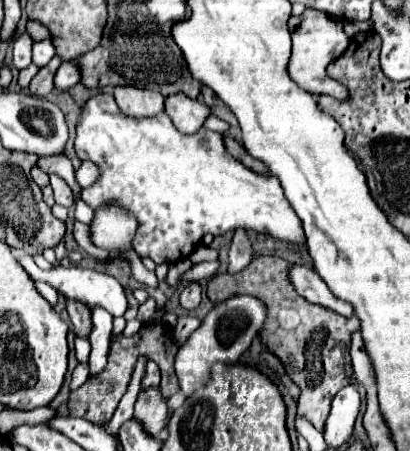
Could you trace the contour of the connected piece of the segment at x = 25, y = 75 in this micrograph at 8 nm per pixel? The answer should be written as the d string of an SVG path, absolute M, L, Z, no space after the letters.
M28 65L26 69L22 69L22 71L18 73L18 85L20 85L22 89L28 89L28 83L30 83L30 79L32 79L36 73L38 73L38 67L36 67L36 65Z

